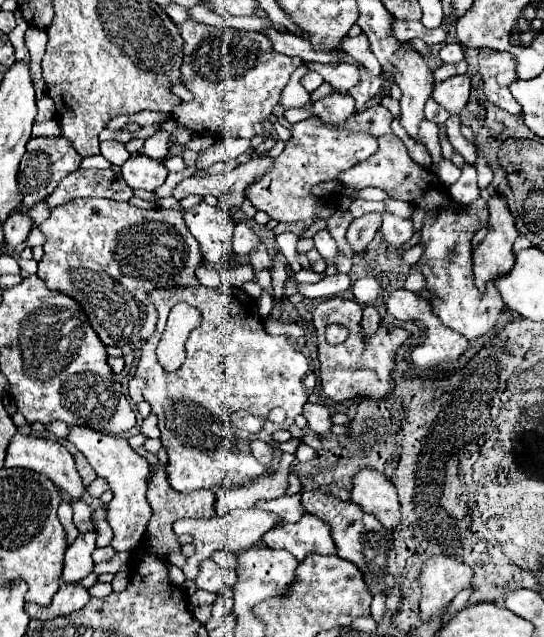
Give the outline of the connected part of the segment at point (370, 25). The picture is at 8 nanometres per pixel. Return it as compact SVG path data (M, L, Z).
M364 17L364 25L360 25L362 33L370 39L372 51L378 57L382 69L386 73L390 73L394 77L394 81L398 83L398 87L402 89L402 97L400 97L400 105L402 105L402 115L400 121L404 125L404 129L418 139L418 129L412 129L412 125L420 123L424 119L424 105L432 95L432 87L434 87L434 79L432 79L432 71L428 69L428 65L424 63L422 55L418 51L414 51L412 47L404 47L394 35L392 35L392 23L394 17Z

